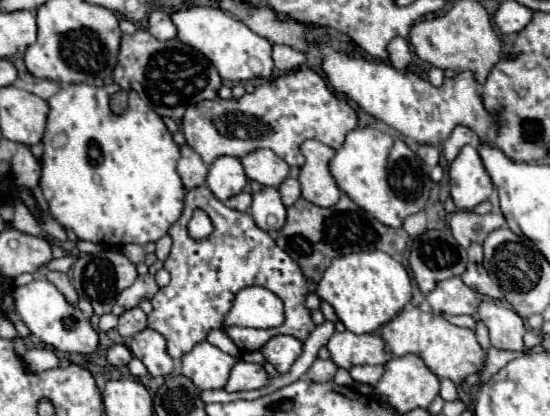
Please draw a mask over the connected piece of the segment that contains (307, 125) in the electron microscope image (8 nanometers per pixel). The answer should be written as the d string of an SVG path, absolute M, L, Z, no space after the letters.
M296 69L282 77L262 83L254 93L246 93L240 99L212 99L190 105L182 117L182 133L186 143L210 165L218 155L242 155L266 147L282 157L288 165L302 165L300 145L308 139L316 139L332 149L344 143L348 131L358 127L356 111L344 97L338 97L326 81L310 71Z

